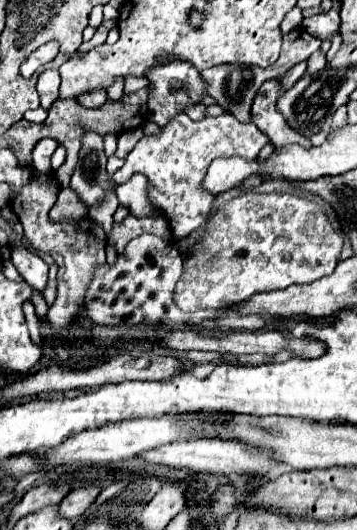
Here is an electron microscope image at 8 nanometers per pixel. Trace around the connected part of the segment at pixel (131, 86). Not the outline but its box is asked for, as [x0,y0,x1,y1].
[125,77,149,95]

